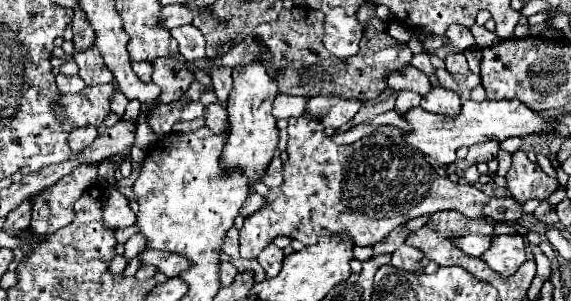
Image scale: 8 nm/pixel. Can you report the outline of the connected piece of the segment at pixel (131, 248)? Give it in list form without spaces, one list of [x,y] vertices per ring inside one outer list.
[[[135,234],[135,236],[131,236],[127,242],[125,242],[125,252],[123,252],[123,256],[125,256],[125,260],[129,262],[131,258],[135,258],[139,252],[143,252],[147,246],[145,246],[145,236],[141,236],[141,234]]]

